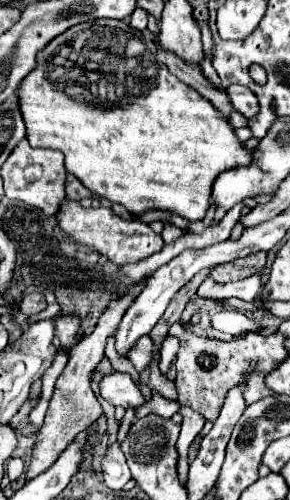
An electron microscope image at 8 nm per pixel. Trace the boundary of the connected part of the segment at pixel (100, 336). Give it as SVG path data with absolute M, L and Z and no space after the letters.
M146 278L142 282L138 282L134 288L130 288L130 292L118 300L112 300L112 304L106 308L106 312L100 316L98 326L94 328L94 332L90 336L84 336L72 350L70 350L70 360L64 368L64 372L58 376L56 384L54 384L54 394L50 398L50 406L46 410L44 416L44 424L36 434L36 442L32 446L32 456L30 456L30 464L26 470L26 480L34 480L36 476L40 476L42 472L46 472L54 460L64 452L64 448L72 442L72 438L82 432L86 426L90 426L92 422L96 422L102 416L102 406L98 404L98 400L94 398L92 390L90 390L90 374L94 372L96 364L102 360L104 356L104 346L106 346L106 338L110 334L116 332L118 322L122 320L128 304L132 304L132 300L144 290Z

